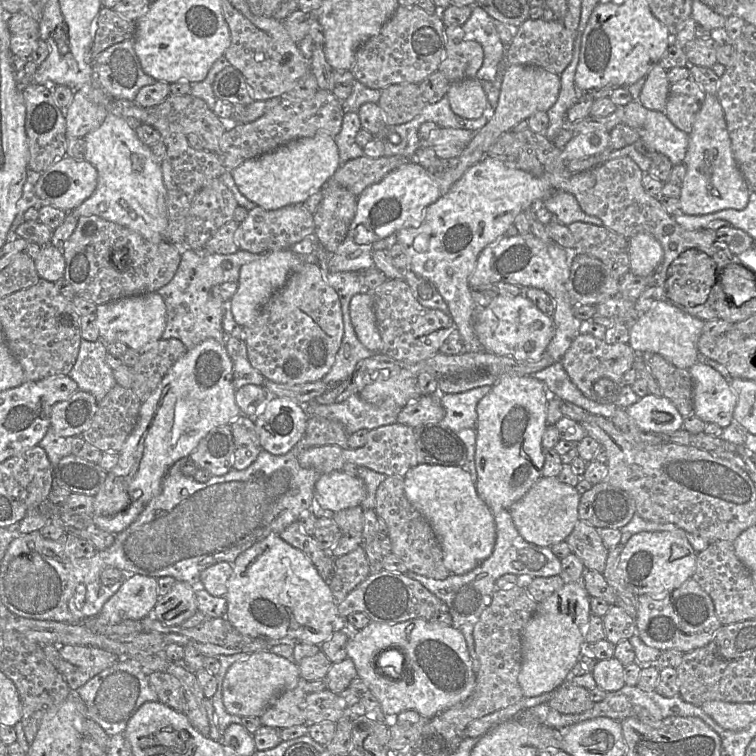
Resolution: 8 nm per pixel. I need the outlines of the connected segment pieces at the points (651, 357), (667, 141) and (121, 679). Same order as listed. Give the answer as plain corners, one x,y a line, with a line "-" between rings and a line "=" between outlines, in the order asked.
650,351
644,352
642,359
658,381
663,396
673,402
683,418
693,413
692,377
688,369
678,368
=
646,76
628,87
633,100
623,107
622,123
636,129
641,139
656,152
667,156
673,166
684,163
689,134
677,128
665,112
647,109
640,103
645,81
=
120,659
72,693
84,703
86,718
96,722
109,736
123,733
128,721
142,704
159,700
149,684
148,673
132,659

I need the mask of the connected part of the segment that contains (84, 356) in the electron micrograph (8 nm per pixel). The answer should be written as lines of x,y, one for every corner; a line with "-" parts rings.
82,339
76,362
68,376
78,385
79,390
92,394
97,402
116,386
113,370
106,363
106,344

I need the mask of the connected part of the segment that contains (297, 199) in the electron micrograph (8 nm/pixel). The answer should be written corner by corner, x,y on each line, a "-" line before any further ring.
327,133
293,140
276,150
250,159
231,171
239,191
255,205
265,210
275,210
288,205
302,205
311,195
321,191
340,167
335,140

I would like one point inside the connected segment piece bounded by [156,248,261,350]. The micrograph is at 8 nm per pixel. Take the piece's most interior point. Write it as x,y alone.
193,314

